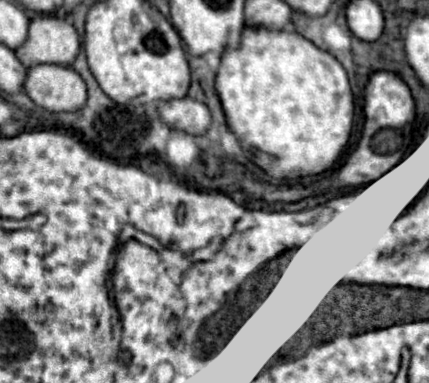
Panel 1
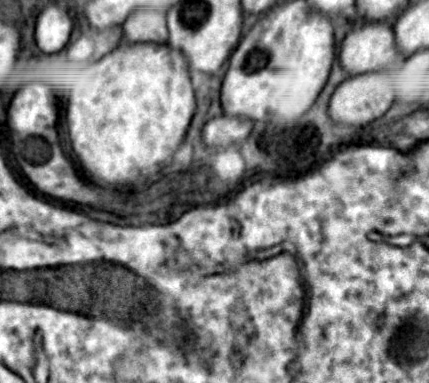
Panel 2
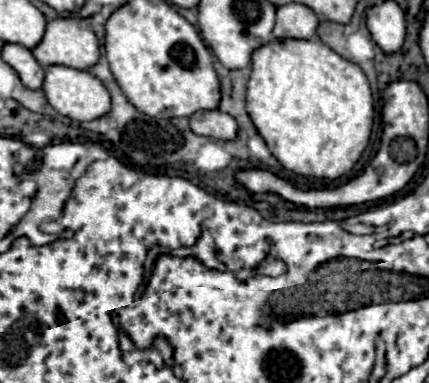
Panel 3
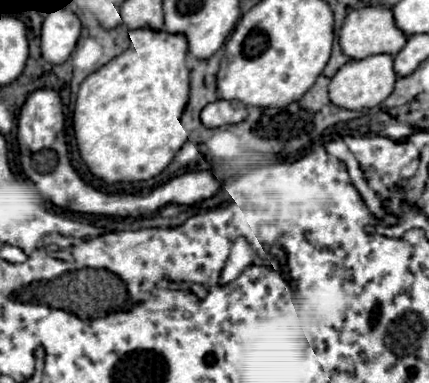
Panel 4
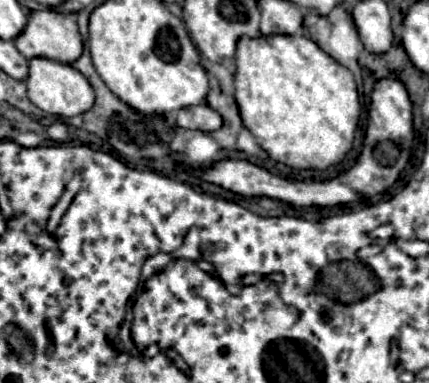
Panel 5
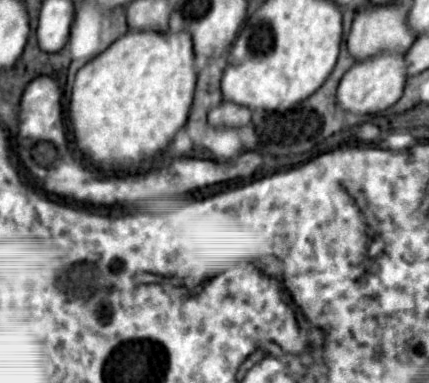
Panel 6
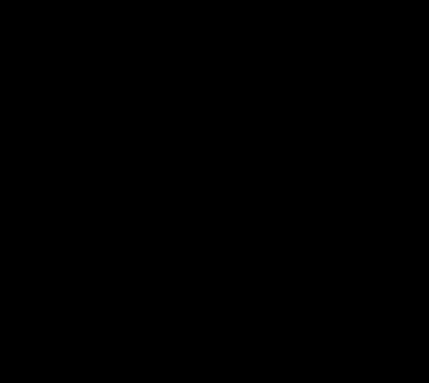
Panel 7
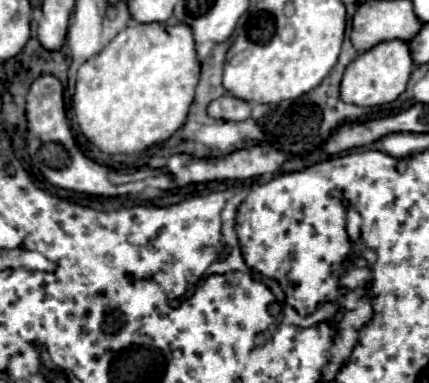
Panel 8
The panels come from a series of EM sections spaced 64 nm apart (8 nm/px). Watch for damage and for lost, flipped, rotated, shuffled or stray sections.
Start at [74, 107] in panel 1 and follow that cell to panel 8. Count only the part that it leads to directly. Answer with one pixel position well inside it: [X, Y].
[380, 75]

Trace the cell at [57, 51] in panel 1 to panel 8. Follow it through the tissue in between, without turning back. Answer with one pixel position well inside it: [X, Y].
[390, 18]

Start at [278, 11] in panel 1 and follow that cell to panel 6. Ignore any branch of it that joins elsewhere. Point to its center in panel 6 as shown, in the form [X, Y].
[152, 13]

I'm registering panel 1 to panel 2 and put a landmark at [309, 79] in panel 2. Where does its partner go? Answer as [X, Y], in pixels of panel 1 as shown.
[105, 63]

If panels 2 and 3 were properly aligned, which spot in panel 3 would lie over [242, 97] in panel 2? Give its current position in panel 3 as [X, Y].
[199, 95]

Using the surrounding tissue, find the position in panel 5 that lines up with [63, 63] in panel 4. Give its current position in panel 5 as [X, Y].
[370, 54]

